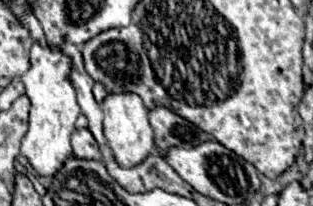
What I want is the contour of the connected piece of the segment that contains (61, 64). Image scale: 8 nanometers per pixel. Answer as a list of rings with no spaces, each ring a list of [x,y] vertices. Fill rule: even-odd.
[[[35,42],[31,46],[31,68],[21,76],[25,92],[31,100],[29,132],[21,140],[21,154],[41,176],[53,176],[55,170],[59,170],[59,166],[63,166],[63,162],[71,156],[71,134],[81,108],[77,104],[77,92],[69,74],[71,58],[63,52],[63,44],[41,46]]]

